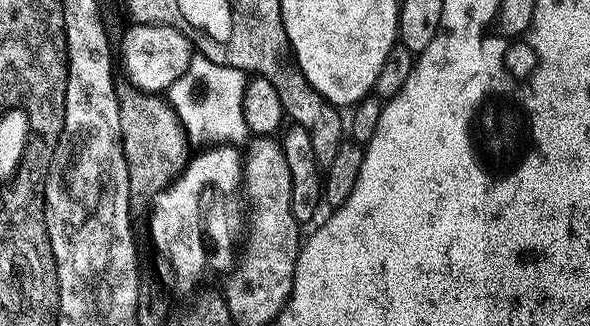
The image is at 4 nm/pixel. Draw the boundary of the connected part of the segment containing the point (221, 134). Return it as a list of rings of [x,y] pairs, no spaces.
[[[201,54],[192,57],[186,74],[171,85],[175,96],[168,100],[170,104],[179,104],[175,112],[192,147],[241,144],[248,139],[243,110],[246,81],[247,74],[237,67],[211,62]]]

